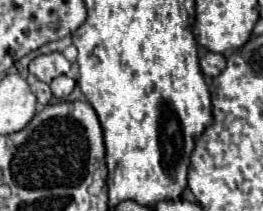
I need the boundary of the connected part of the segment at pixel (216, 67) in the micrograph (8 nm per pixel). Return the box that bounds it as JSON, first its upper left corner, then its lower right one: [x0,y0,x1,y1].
[201,52,225,76]

